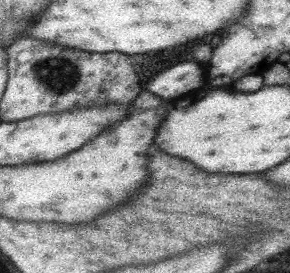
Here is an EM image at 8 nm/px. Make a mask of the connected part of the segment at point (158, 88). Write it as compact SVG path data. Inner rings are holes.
M183 61L171 65L160 66L157 72L149 73L145 79L145 89L157 95L164 104L183 97L185 93L203 85L203 69L199 63Z

